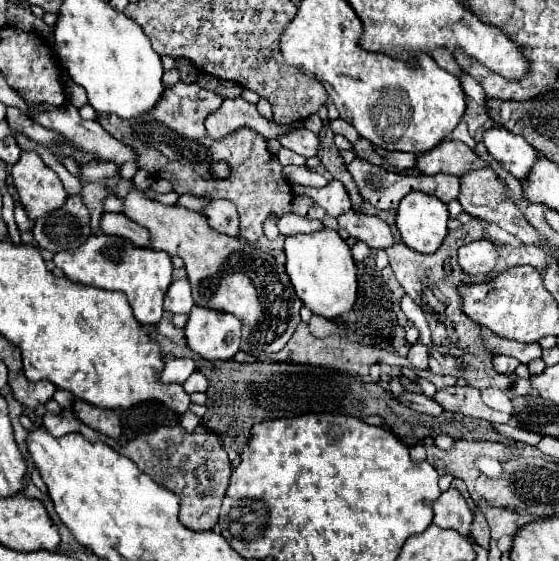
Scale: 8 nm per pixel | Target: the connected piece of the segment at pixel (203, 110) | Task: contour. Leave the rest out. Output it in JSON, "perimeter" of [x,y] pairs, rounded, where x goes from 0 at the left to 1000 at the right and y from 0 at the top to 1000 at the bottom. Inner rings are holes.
{"perimeter":[[[318,146],[297,157],[283,189],[247,210],[211,210],[200,203],[175,203],[172,217],[208,250],[233,260],[247,282],[250,299],[265,303],[275,317],[297,317],[311,328],[318,346],[347,346],[351,353],[408,353],[426,371],[429,421],[458,431],[469,421],[469,399],[483,385],[508,385],[522,378],[522,335],[504,314],[504,296],[494,278],[476,264],[472,242],[447,228],[429,228],[397,250],[379,250],[369,239],[365,214],[386,200],[397,175],[354,150]],[[372,282],[404,285],[415,296],[408,321],[372,321]]]}

